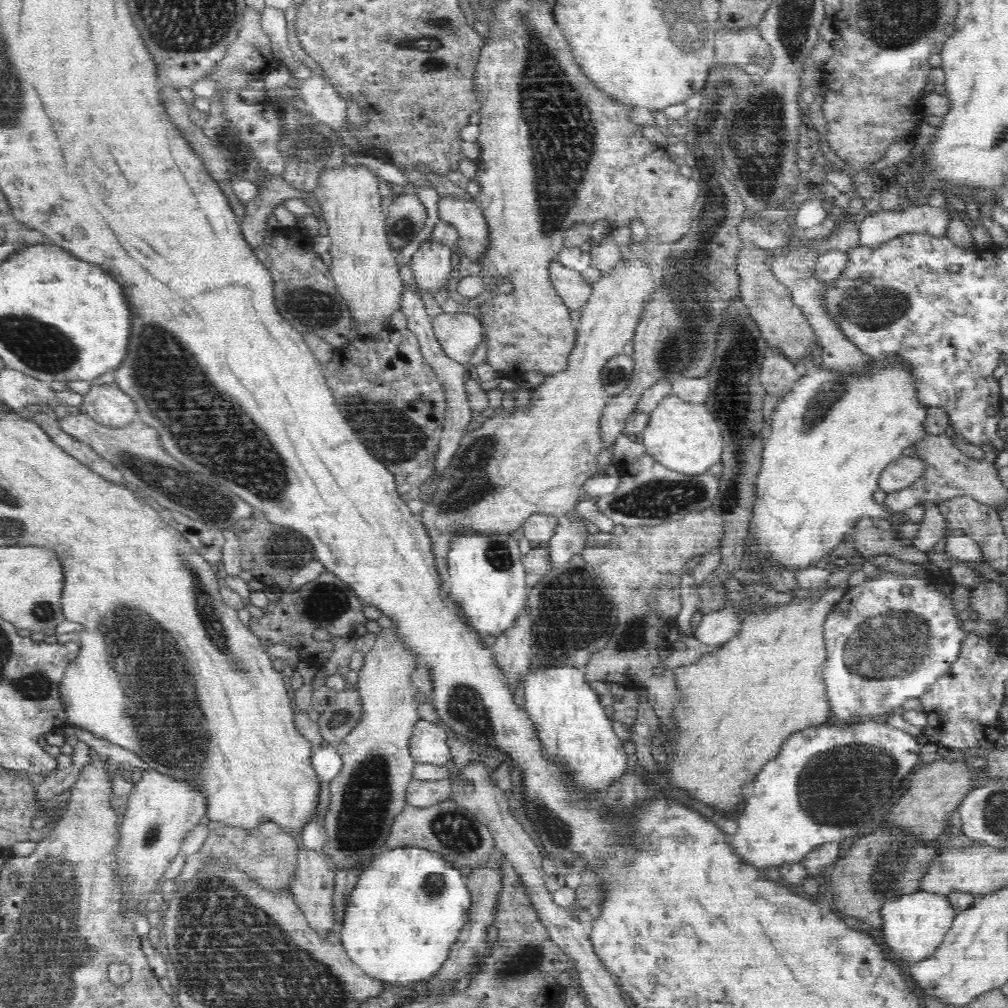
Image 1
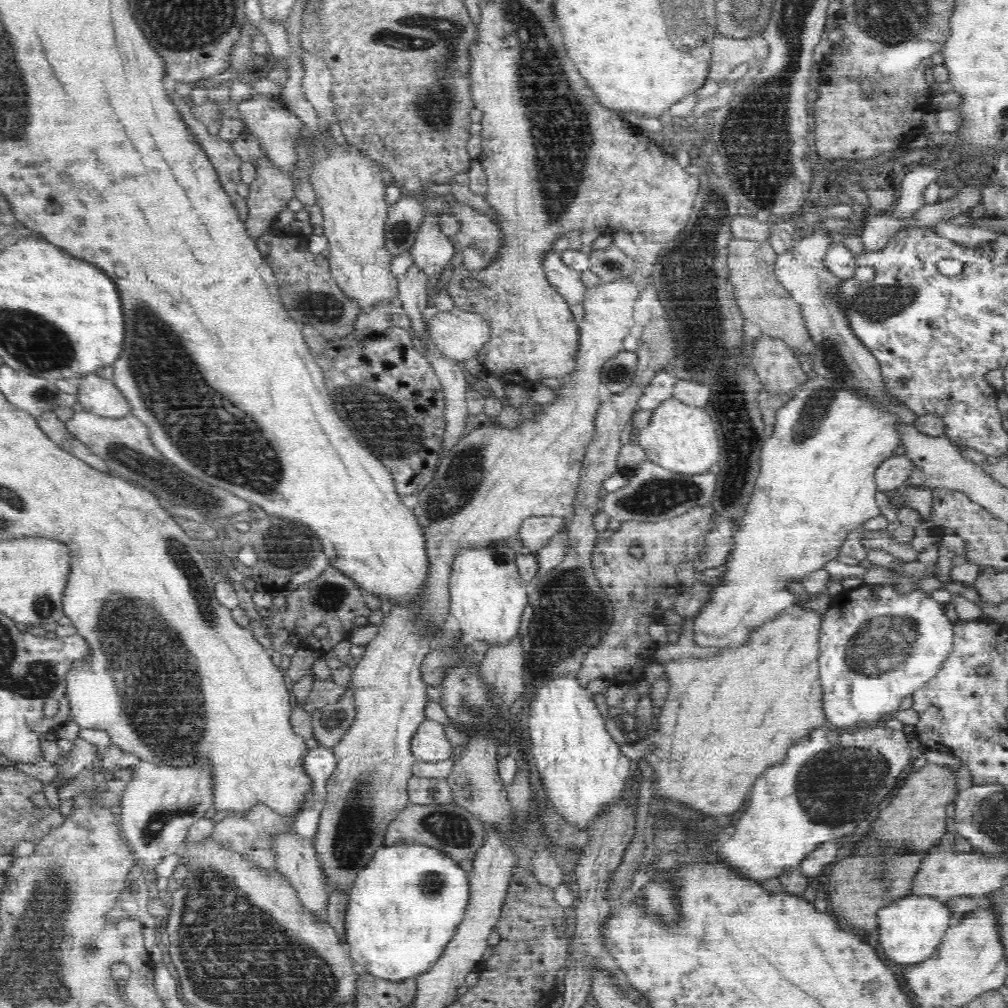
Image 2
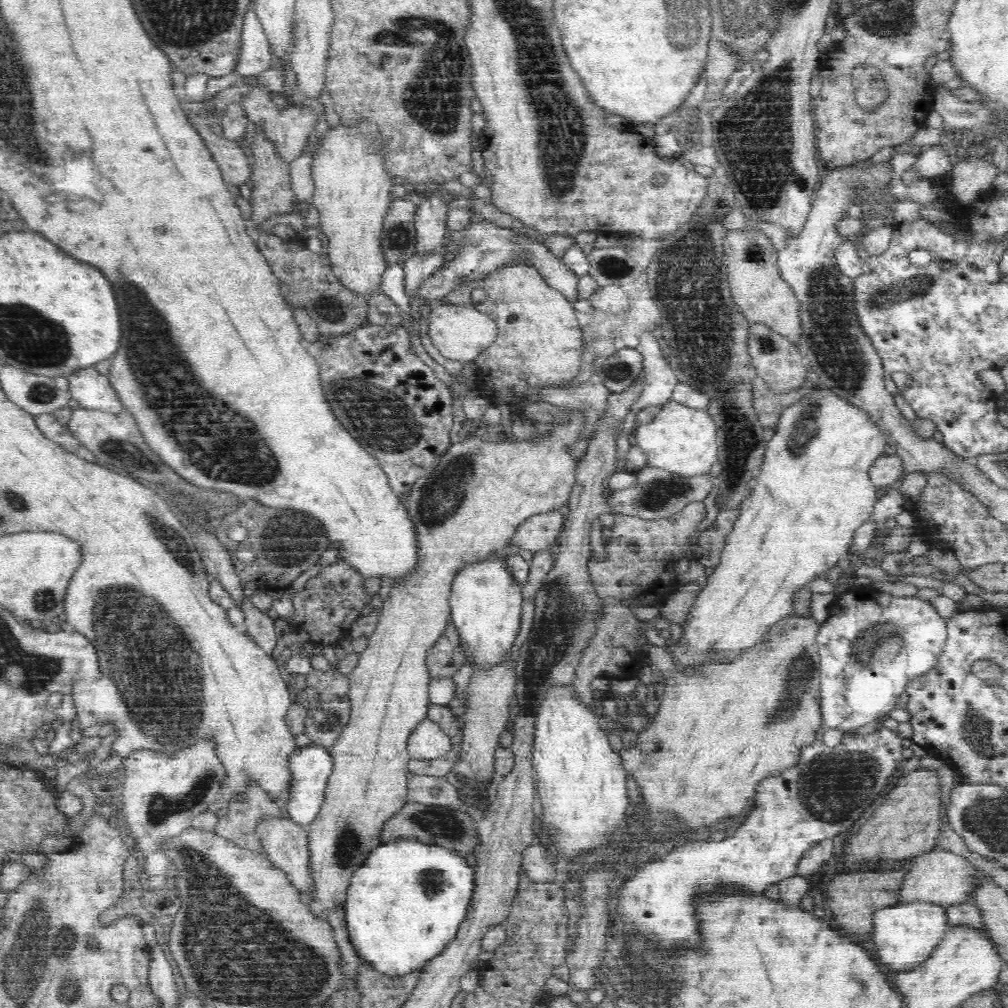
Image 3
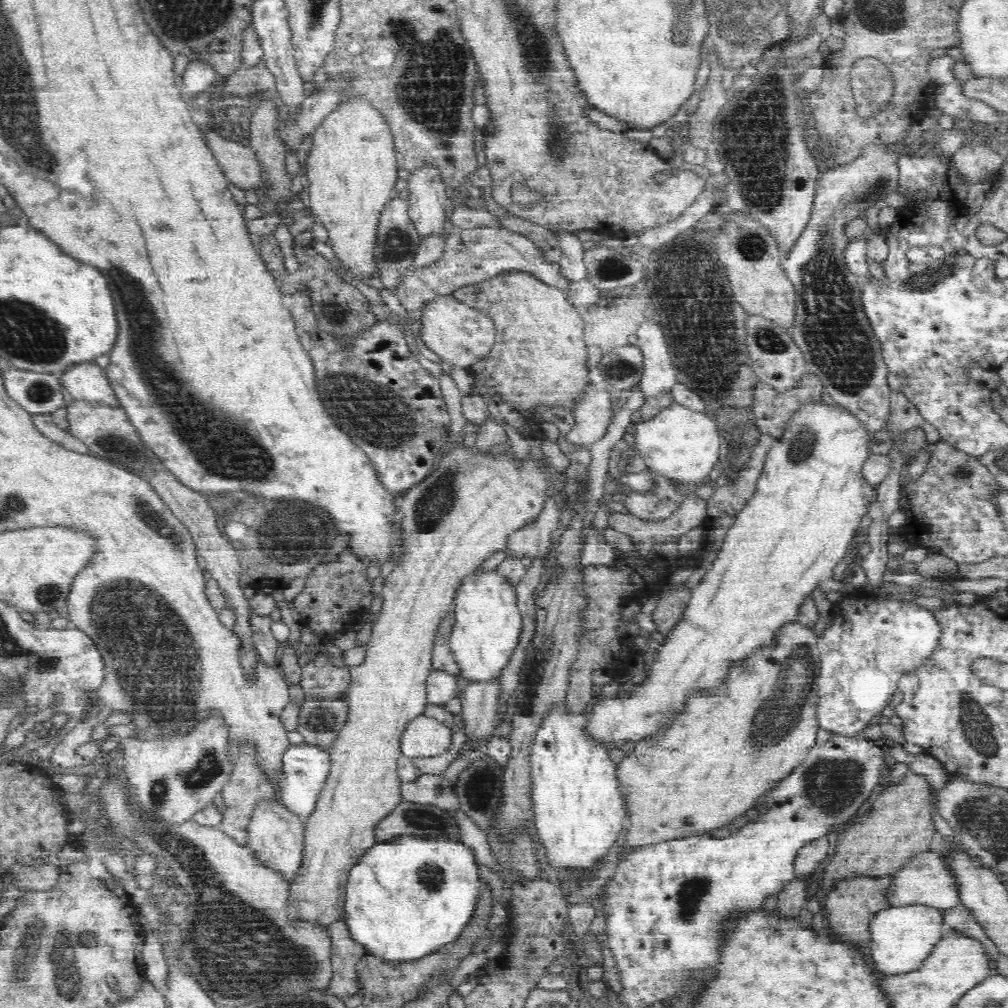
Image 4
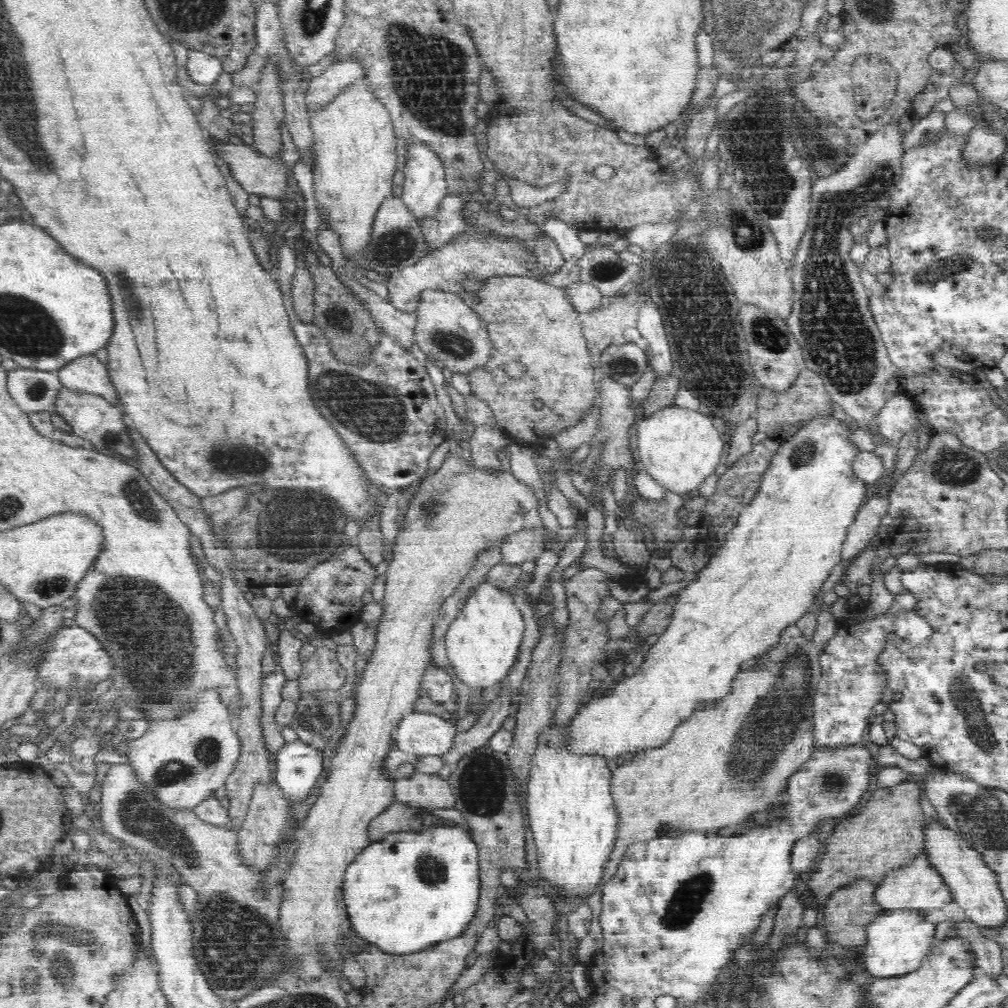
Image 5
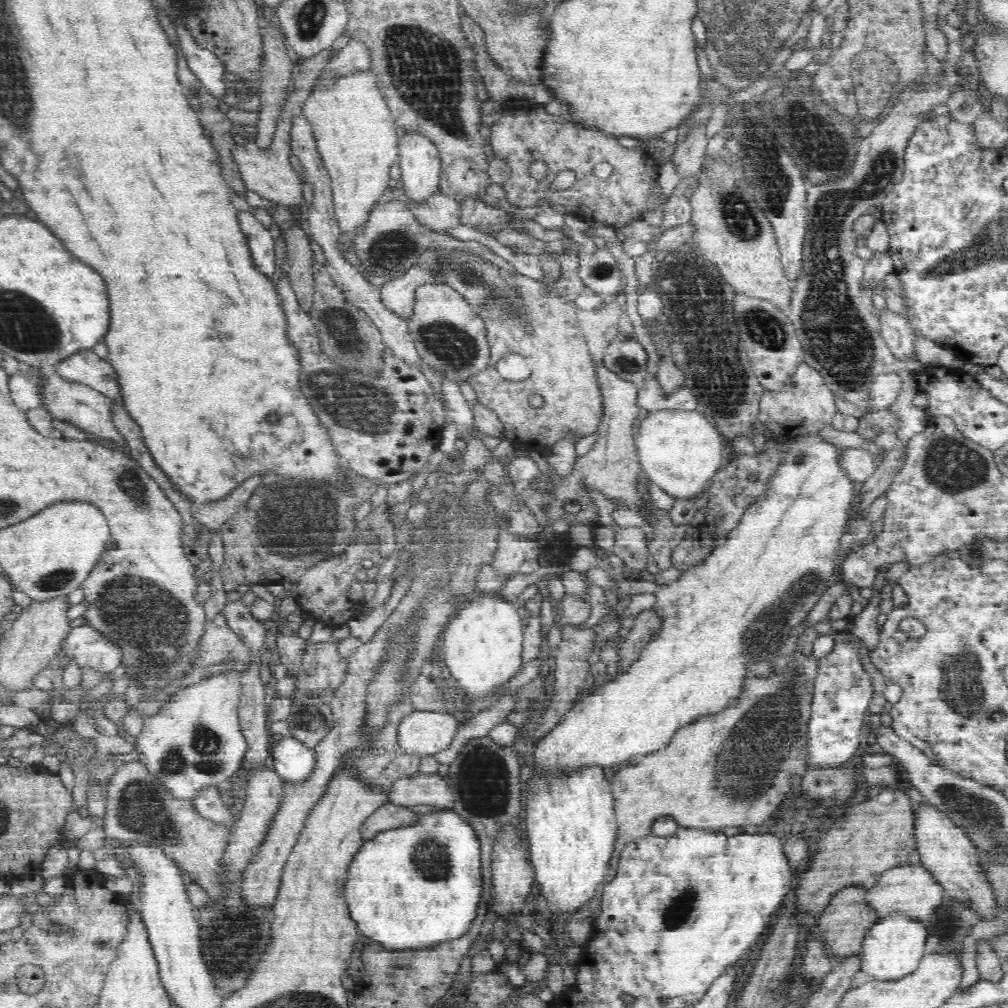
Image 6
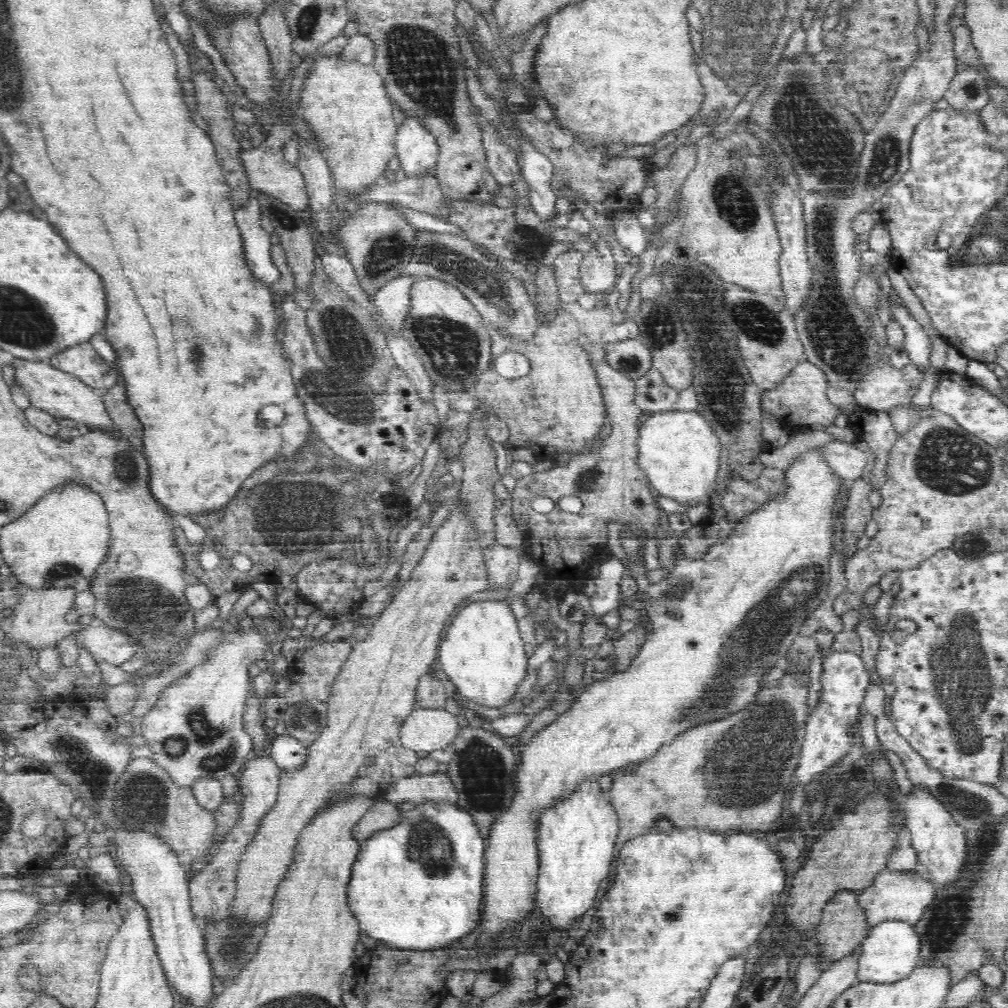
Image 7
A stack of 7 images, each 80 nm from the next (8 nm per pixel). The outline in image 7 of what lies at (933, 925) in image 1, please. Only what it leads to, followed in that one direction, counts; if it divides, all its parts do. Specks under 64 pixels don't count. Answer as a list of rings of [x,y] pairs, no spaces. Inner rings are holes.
[[[884,922],[872,927],[861,942],[862,956],[858,958],[856,978],[862,982],[890,984],[906,978],[916,968],[920,954],[920,936],[916,936],[914,926],[906,922]]]

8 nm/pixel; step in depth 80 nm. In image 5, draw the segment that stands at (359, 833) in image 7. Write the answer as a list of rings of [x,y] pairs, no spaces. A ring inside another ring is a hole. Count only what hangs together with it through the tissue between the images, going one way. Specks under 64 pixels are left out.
[[[394,802],[385,812],[370,822],[366,830],[372,842],[383,840],[388,832],[420,832],[440,825],[442,818],[434,816],[426,807],[407,806]]]

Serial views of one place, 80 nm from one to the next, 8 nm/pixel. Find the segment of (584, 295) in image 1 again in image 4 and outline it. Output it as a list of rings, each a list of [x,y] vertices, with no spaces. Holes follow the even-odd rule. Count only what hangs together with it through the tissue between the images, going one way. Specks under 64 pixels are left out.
[[[480,226],[463,229],[462,238],[476,238],[476,240],[448,238],[445,242],[446,250],[438,262],[430,264],[428,268],[409,269],[401,274],[401,284],[394,295],[398,297],[406,311],[422,309],[424,304],[432,301],[438,295],[452,295],[456,289],[491,279],[493,276],[508,271],[524,271],[545,282],[548,286],[562,291],[568,290],[568,286],[570,286],[570,279],[566,279],[562,275],[559,263],[548,262],[536,243],[522,233],[504,228]]]

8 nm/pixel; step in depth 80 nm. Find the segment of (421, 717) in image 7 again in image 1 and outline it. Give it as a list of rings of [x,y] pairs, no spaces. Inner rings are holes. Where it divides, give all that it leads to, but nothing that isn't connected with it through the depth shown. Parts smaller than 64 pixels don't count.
[[[420,719],[415,724],[414,732],[409,740],[409,752],[417,763],[444,765],[451,759],[448,748],[448,735],[450,730],[440,722],[432,723]]]

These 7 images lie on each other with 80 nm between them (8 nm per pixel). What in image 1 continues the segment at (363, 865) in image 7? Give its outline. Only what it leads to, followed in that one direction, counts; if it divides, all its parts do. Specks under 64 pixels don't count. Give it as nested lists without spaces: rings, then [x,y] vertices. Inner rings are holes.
[[[416,846],[386,848],[374,855],[360,872],[342,926],[336,930],[350,960],[361,968],[363,974],[397,986],[409,986],[434,976],[444,960],[448,960],[452,944],[456,944],[458,934],[468,923],[471,896],[464,878],[459,868],[454,868],[430,849]]]

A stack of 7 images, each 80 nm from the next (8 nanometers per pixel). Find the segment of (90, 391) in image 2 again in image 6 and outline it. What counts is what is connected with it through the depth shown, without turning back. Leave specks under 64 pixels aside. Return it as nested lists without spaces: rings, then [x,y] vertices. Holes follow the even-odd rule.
[[[82,349],[56,364],[56,373],[70,382],[88,385],[108,400],[121,396],[119,378],[110,363],[98,357],[93,349]]]

